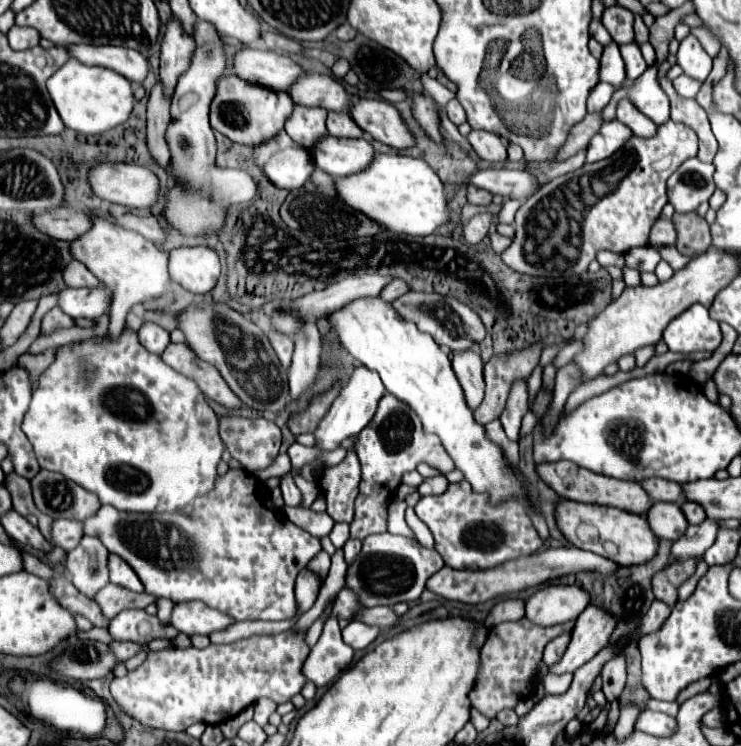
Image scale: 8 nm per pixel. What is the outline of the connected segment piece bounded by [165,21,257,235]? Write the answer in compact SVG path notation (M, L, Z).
M197 21L193 25L193 41L195 51L191 57L191 65L185 73L181 73L177 81L171 103L171 123L165 133L171 151L173 173L179 179L179 185L169 191L167 219L183 235L203 235L219 231L219 227L223 225L225 209L239 201L251 201L257 193L255 181L245 171L215 167L215 137L209 125L209 107L211 99L215 97L219 79L227 75L223 37L219 35L219 31L215 31L215 27L211 27L211 23Z

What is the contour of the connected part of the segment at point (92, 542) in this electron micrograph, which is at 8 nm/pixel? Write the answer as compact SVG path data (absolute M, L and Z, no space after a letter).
M83 537L75 549L67 553L65 567L73 585L87 597L93 597L109 583L107 571L109 551L95 537Z

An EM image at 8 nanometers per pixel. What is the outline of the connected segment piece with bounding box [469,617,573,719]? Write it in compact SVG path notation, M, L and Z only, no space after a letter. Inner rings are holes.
M519 619L513 623L501 623L491 629L491 637L481 649L481 665L475 679L475 685L469 693L473 707L477 707L489 719L495 717L497 711L505 707L515 707L519 699L525 699L531 693L531 679L535 675L535 667L541 661L543 647L563 631L571 629L573 621L555 627L539 627L529 619Z

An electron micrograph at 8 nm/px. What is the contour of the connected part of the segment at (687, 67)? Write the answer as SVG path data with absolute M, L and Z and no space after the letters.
M687 35L681 41L677 51L677 65L683 69L685 75L699 81L705 81L711 73L711 57L693 35Z

